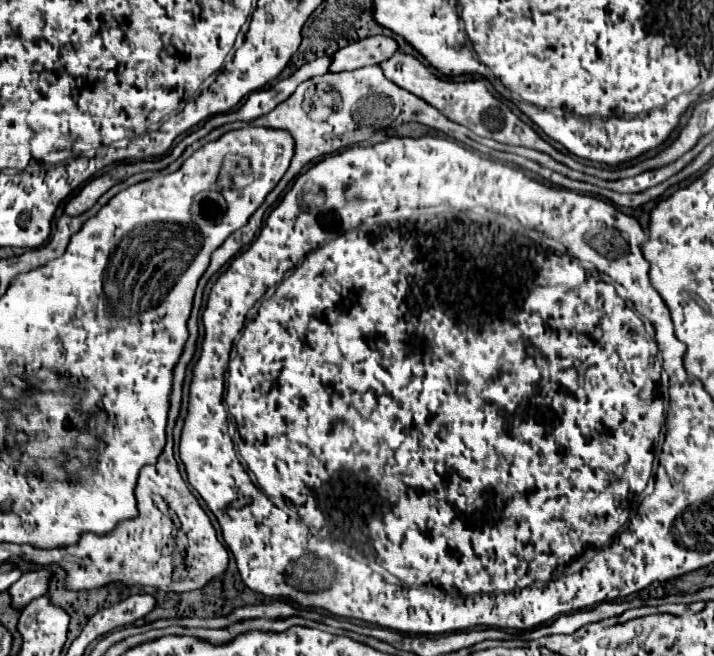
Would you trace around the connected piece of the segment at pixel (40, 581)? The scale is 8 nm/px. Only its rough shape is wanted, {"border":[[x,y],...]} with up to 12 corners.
{"border":[[39,568],[23,574],[11,588],[15,608],[49,590],[53,572]]}

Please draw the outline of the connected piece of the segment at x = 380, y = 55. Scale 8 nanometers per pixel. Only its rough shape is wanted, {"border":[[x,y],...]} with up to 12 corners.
{"border":[[389,36],[353,42],[333,56],[329,72],[381,64],[397,54]]}

